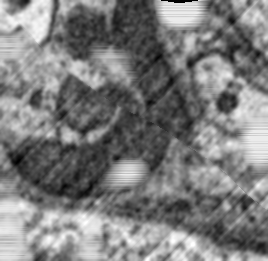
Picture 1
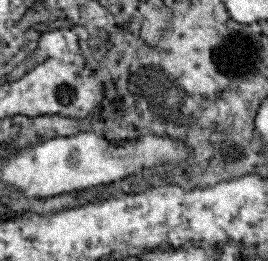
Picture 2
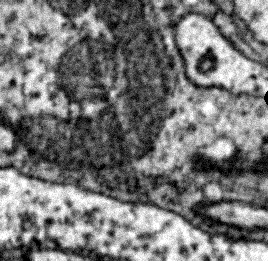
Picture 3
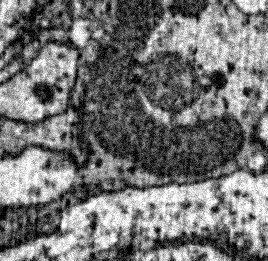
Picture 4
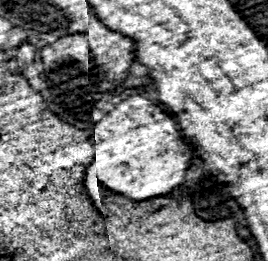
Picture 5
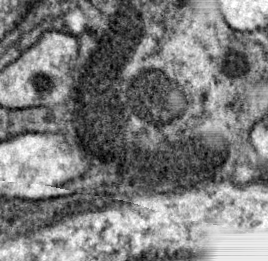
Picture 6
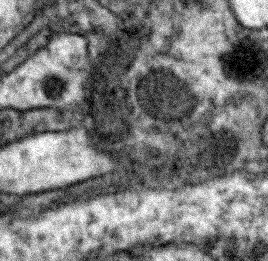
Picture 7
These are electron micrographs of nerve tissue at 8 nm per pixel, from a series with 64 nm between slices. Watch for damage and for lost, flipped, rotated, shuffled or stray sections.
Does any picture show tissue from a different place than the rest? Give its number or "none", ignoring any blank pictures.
5

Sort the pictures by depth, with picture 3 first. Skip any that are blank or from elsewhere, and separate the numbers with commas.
3, 1, 4, 6, 7, 2

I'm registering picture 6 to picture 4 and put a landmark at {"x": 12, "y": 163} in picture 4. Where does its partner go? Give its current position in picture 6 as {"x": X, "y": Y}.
{"x": 7, "y": 149}

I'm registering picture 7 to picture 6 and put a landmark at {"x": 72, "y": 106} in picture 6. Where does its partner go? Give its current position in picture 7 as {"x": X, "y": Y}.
{"x": 81, "y": 106}

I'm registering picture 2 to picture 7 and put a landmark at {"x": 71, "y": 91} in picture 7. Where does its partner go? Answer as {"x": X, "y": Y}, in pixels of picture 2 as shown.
{"x": 81, "y": 97}

